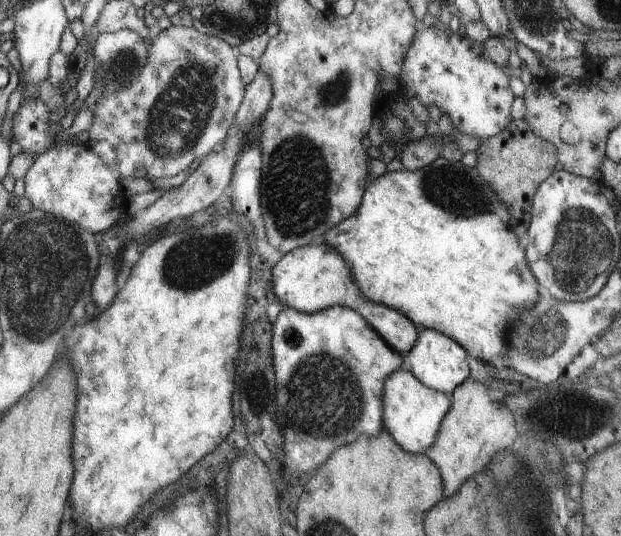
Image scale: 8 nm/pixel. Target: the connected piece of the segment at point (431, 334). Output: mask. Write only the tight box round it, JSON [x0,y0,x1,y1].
[406,328,468,394]

